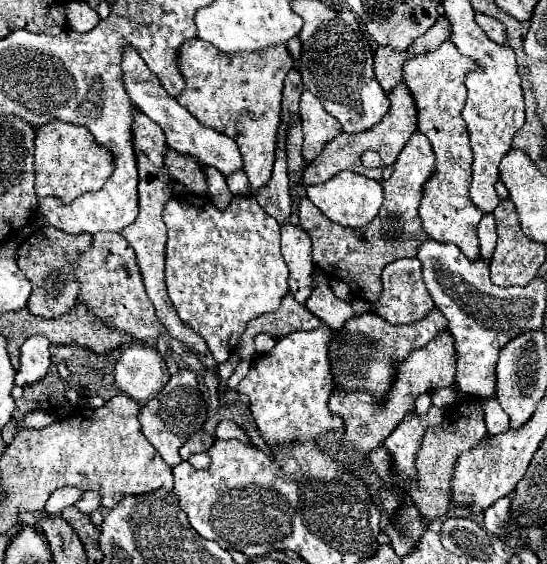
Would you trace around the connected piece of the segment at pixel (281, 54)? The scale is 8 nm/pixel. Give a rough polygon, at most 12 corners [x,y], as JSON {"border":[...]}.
{"border":[[194,38],[176,98],[236,140],[254,198],[272,174],[286,44],[222,54]]}

